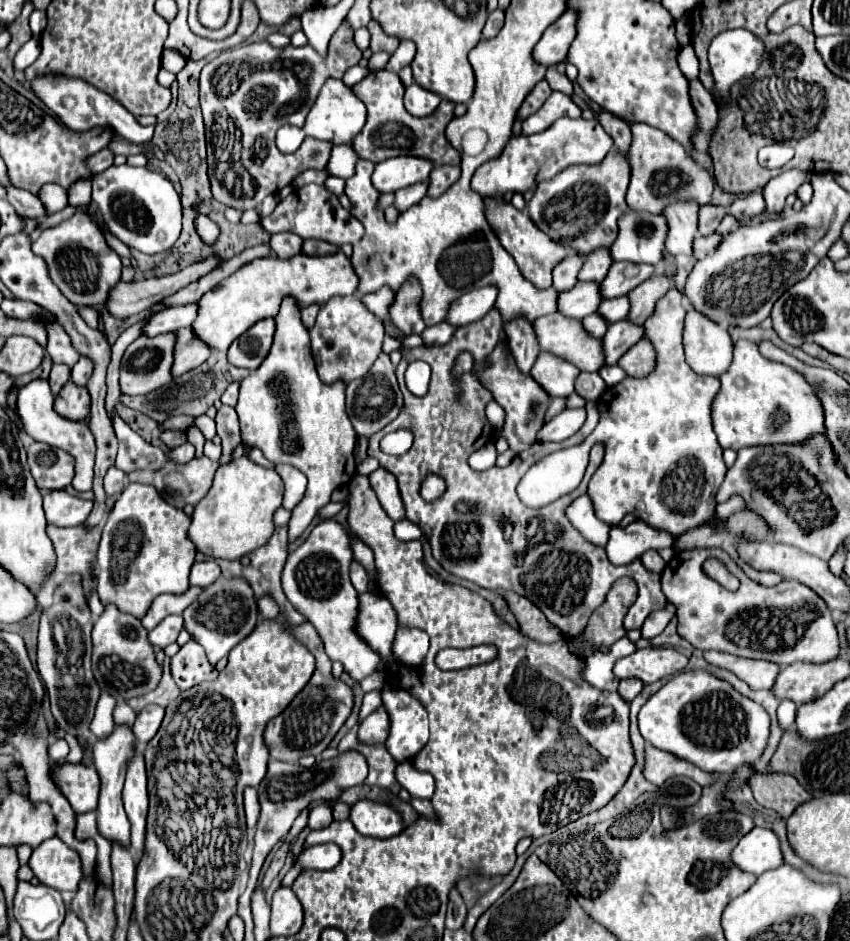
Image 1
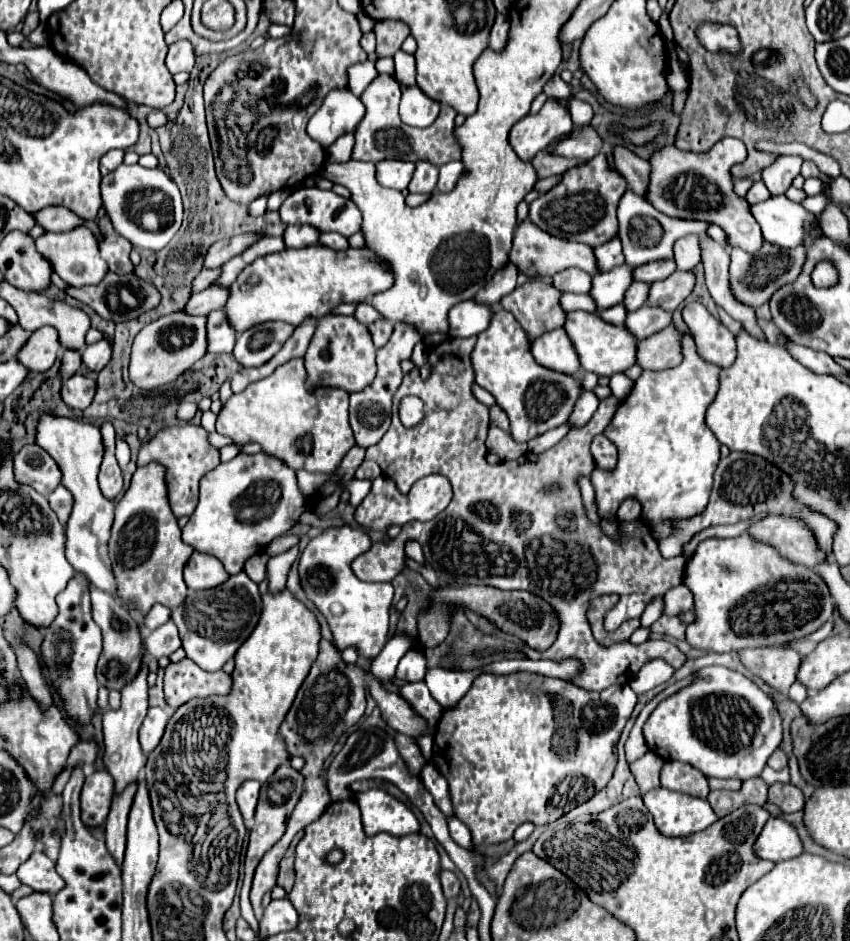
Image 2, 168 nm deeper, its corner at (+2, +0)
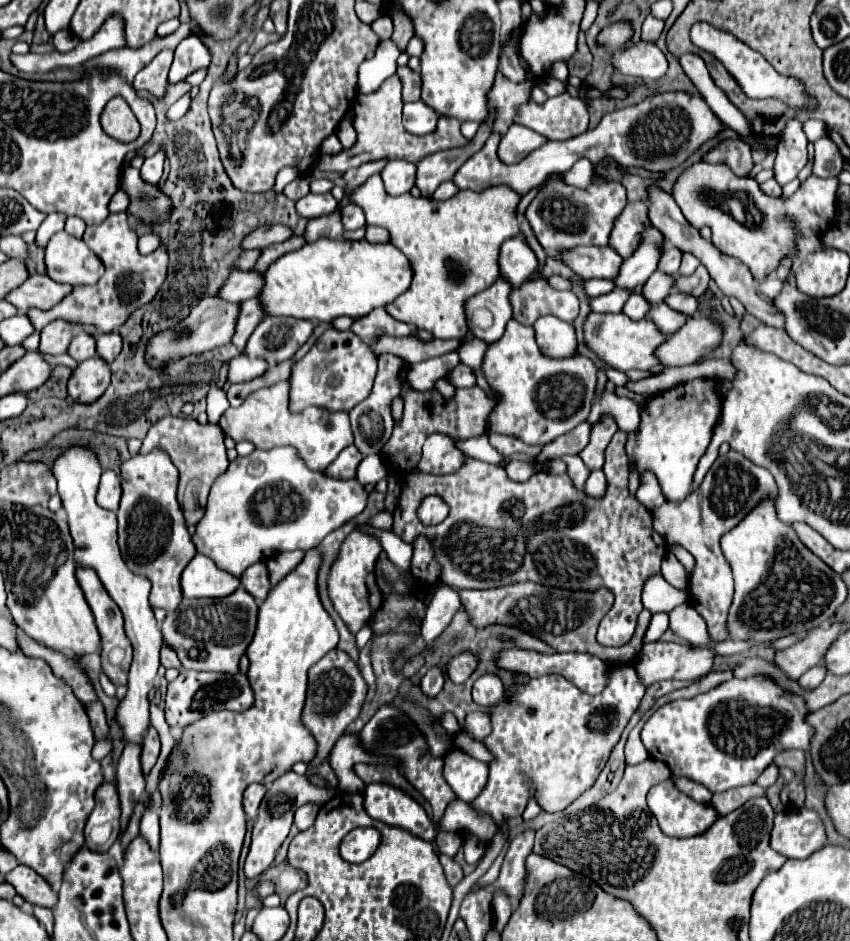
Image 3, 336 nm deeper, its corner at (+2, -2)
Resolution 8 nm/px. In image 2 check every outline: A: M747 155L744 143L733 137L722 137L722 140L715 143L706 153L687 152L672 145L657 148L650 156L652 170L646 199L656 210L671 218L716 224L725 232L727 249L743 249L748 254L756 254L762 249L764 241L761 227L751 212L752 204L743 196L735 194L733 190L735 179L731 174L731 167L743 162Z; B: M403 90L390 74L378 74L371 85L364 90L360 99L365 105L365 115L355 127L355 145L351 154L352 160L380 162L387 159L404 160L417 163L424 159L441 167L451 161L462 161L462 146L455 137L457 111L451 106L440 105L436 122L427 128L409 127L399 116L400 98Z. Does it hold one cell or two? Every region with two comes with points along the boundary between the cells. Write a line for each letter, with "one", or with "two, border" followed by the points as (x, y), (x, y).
A: one
B: one

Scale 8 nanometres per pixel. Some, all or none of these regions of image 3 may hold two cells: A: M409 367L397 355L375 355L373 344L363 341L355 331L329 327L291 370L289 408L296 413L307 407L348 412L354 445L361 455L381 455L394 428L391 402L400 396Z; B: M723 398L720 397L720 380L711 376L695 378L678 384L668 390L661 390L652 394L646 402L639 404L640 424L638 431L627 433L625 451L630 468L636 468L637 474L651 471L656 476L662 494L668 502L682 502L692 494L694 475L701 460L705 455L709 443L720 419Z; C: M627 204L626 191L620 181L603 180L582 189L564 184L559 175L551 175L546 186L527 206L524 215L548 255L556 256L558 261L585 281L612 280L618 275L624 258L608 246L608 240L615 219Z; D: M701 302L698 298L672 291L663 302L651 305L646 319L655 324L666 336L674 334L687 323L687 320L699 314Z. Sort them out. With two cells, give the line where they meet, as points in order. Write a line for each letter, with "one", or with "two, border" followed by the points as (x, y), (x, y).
A: two, border (378, 355), (377, 371), (374, 374), (375, 377), (370, 392), (349, 412)
B: one
C: two, border (607, 246), (578, 245), (562, 249), (556, 256)
D: two, border (664, 300), (673, 309), (681, 311), (688, 318)

